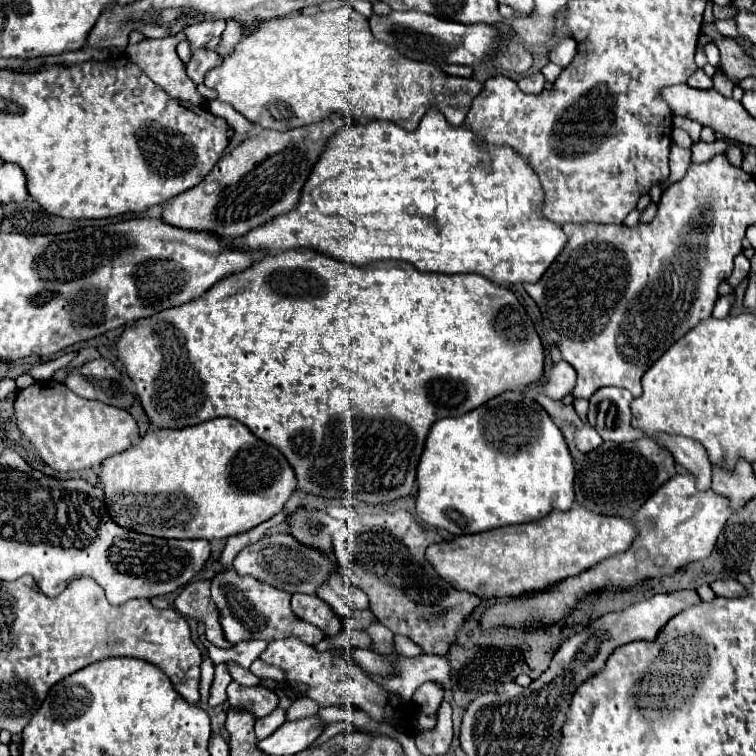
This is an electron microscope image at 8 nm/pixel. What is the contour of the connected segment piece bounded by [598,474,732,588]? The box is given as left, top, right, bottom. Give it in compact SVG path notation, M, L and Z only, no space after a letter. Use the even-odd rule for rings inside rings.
M676 474L636 512L634 522L638 536L632 548L598 564L598 586L634 586L644 578L674 574L678 568L690 562L704 560L712 554L730 516L730 498L720 496L714 490L698 490L694 474Z

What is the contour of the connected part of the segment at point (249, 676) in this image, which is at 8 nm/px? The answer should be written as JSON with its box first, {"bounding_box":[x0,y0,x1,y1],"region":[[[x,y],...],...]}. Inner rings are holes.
{"bounding_box":[228,664,258,686],"region":[[[228,664],[228,670],[230,670],[230,674],[232,674],[232,680],[236,680],[238,684],[242,684],[242,686],[254,686],[254,684],[258,684],[258,676],[254,676],[250,670],[244,670],[244,668],[240,668],[238,664]]]}

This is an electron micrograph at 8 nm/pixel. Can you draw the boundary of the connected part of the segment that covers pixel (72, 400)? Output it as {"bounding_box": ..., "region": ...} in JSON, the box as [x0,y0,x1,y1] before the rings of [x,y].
{"bounding_box":[14,380,138,472],"region":[[[56,380],[36,382],[30,388],[18,390],[14,416],[18,430],[34,446],[38,458],[50,468],[62,472],[102,464],[106,458],[128,450],[132,446],[132,438],[138,436],[136,420],[126,410],[98,400],[80,398]]]}

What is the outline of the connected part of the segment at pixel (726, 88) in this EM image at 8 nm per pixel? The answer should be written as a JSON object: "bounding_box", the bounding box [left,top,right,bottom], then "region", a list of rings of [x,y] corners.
{"bounding_box":[713,68,734,97],"region":[[[717,68],[715,75],[713,76],[714,89],[720,92],[725,97],[731,97],[734,84],[726,77],[726,75]]]}

